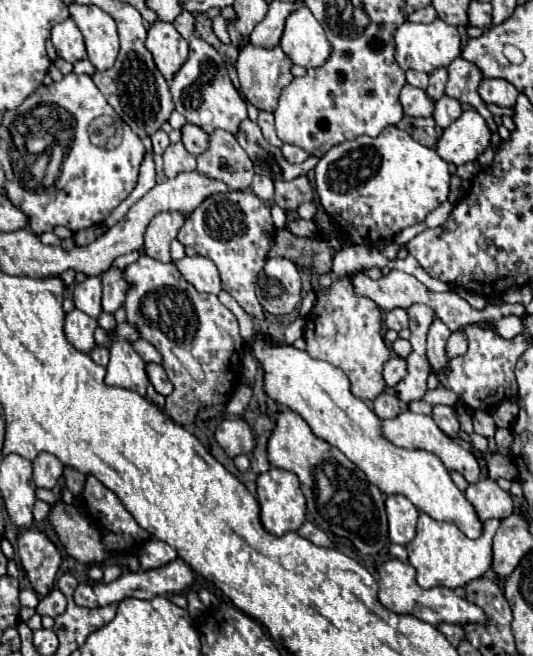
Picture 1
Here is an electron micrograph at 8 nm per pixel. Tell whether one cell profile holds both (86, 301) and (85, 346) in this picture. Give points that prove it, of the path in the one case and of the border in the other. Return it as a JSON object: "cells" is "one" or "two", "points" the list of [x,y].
{"cells":"two","points":[[74,307],[77,307],[77,309],[81,309],[83,313],[86,313],[87,315],[89,315],[89,317],[93,317],[93,319],[97,320]]}

